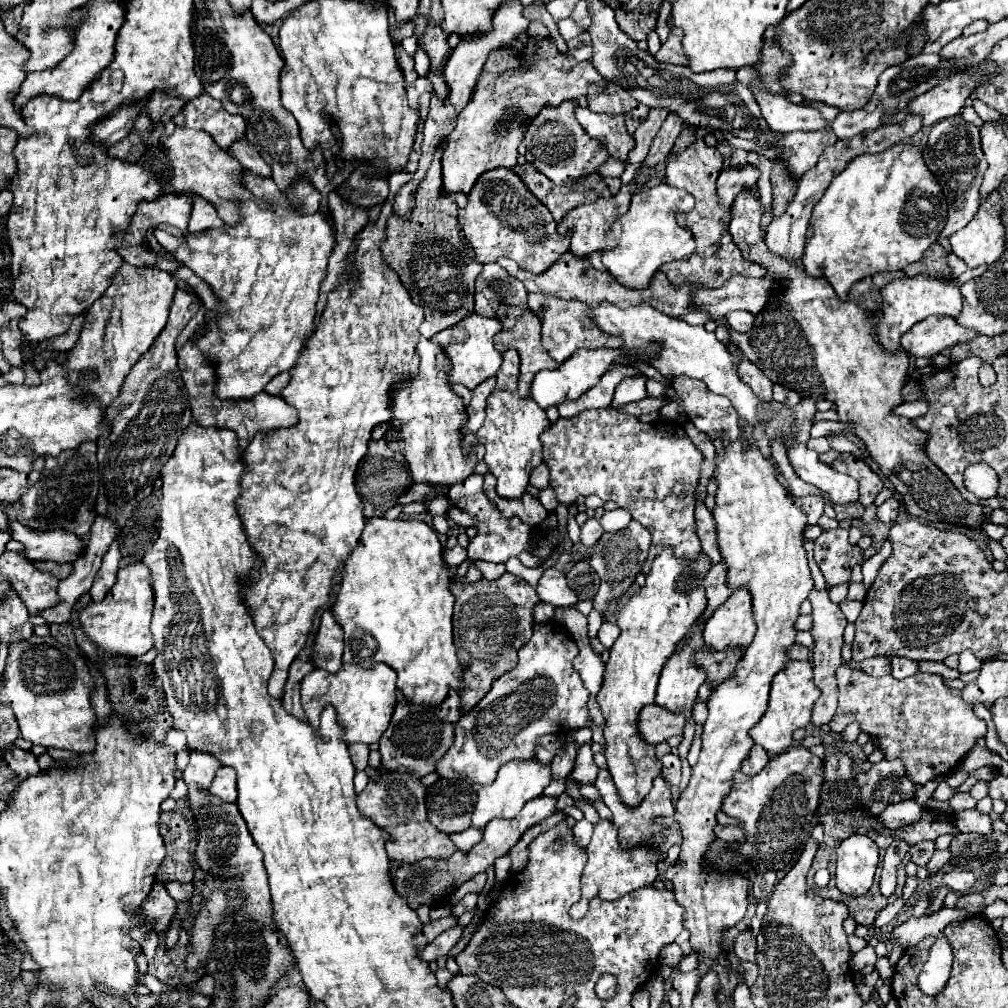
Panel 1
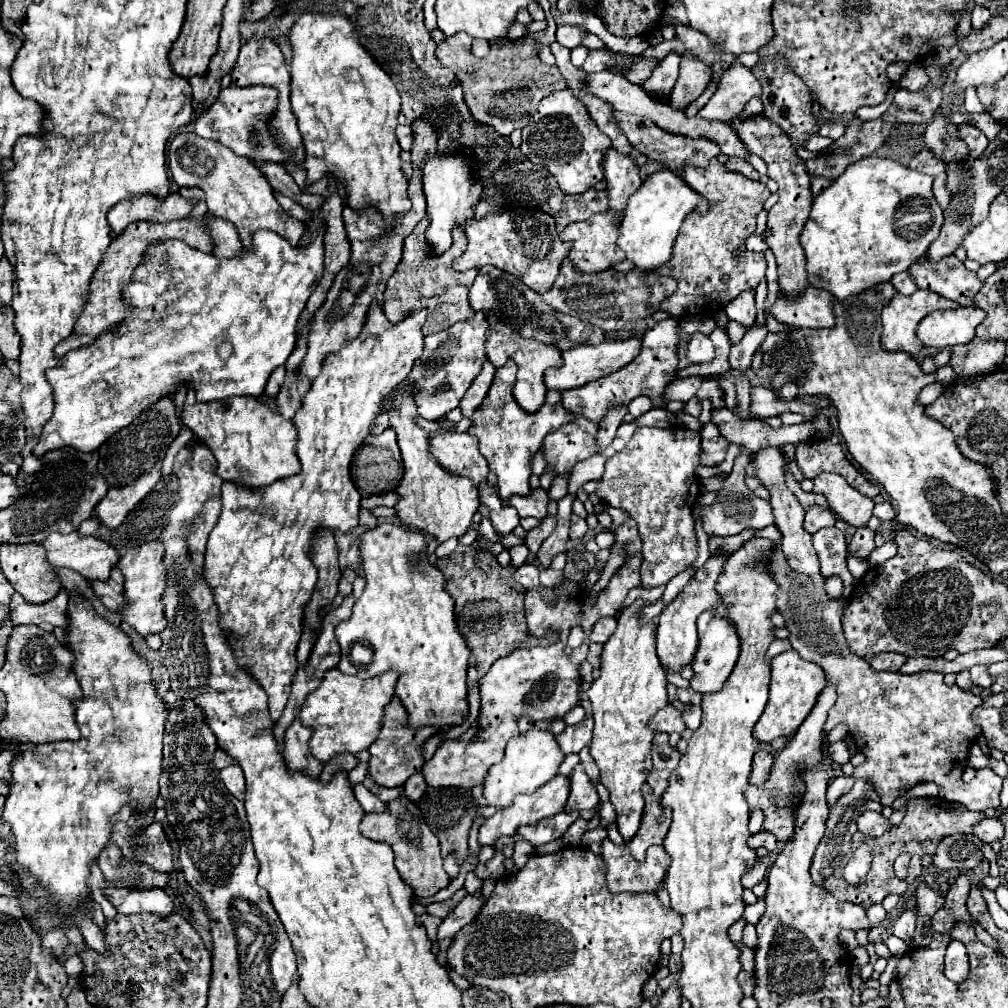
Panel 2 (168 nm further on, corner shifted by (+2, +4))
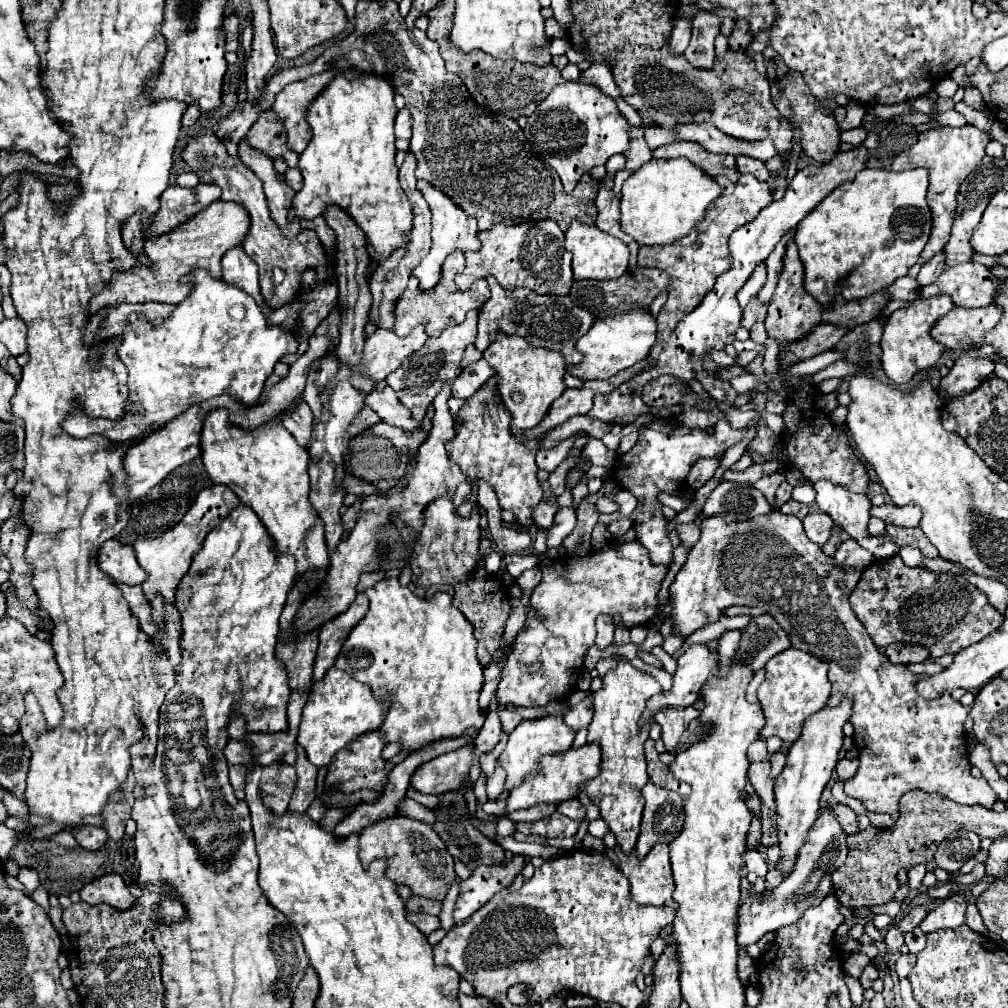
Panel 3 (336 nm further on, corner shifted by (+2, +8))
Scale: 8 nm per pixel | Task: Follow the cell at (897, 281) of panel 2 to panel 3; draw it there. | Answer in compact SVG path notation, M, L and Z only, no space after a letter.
M964 125L964 127L932 127L930 131L920 133L920 139L916 145L912 145L910 149L898 153L892 161L892 171L906 171L906 169L914 169L914 167L926 167L930 173L930 187L927 191L927 203L932 209L932 219L934 219L934 227L928 243L924 247L924 251L920 253L918 263L914 263L908 269L908 277L916 279L920 265L926 263L932 255L936 255L938 251L944 249L944 245L948 243L950 237L950 229L956 217L956 195L958 195L958 187L964 183L964 179L968 177L970 171L974 171L978 167L978 163L984 157L984 147L990 141L988 133L976 129L974 125Z

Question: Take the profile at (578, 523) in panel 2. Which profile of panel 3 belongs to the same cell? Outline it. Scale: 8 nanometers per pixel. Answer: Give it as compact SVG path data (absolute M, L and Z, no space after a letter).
M560 507L554 525L548 529L548 547L560 547L562 541L574 531L574 527L576 527L576 509Z

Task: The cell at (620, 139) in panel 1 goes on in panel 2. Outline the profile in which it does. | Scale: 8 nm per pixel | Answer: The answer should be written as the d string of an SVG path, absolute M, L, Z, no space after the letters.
M610 149L606 153L604 179L608 183L606 191L608 191L610 209L624 213L628 197L632 193L636 193L638 187L642 185L642 179L638 175L638 167L634 165L634 159L618 153L616 149Z

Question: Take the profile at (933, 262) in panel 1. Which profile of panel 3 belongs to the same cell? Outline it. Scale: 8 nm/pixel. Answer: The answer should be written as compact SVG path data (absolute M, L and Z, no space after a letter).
M968 261L946 267L942 275L934 283L922 287L920 293L922 297L948 293L960 307L984 307L992 303L992 293L996 293L998 283L1000 281L988 271L986 265Z

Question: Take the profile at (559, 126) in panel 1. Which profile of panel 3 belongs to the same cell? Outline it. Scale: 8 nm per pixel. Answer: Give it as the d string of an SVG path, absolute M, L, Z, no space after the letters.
M568 81L556 85L528 117L524 135L534 153L554 167L562 179L564 191L570 193L584 173L588 173L592 167L604 165L608 157L628 149L628 129L630 123L624 115L620 115L616 103L610 97L606 97L594 85Z

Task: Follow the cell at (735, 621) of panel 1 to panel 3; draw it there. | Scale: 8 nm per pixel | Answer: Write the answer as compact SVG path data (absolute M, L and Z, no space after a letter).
M690 645L684 655L678 659L678 671L674 675L672 689L660 693L648 701L648 719L660 707L690 707L700 697L700 691L710 675L718 673L718 651L712 651L708 645Z

